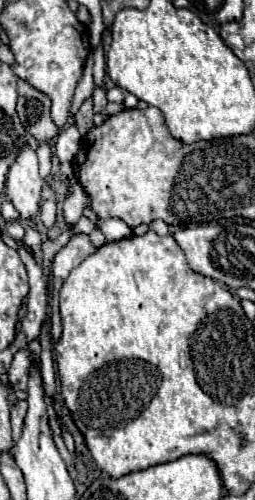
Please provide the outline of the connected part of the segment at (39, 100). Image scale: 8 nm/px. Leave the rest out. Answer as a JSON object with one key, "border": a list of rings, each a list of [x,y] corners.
{"border":[[[18,81],[18,101],[26,107],[28,131],[36,141],[48,141],[58,135],[58,127],[50,117],[50,99],[26,81]]]}

